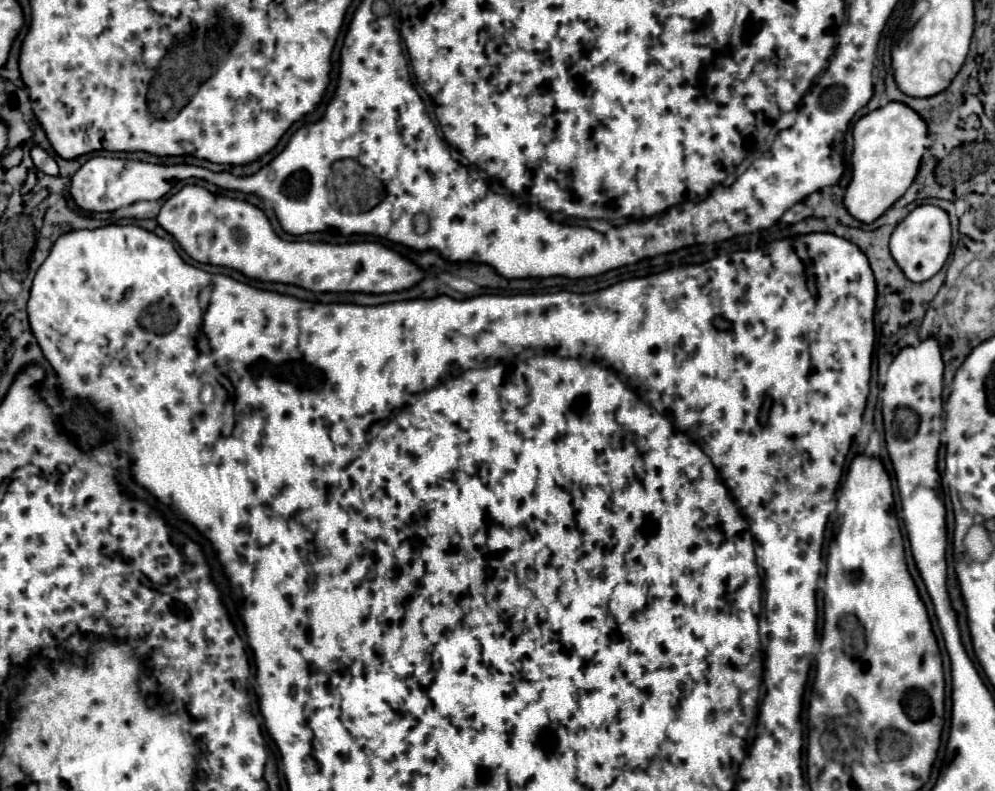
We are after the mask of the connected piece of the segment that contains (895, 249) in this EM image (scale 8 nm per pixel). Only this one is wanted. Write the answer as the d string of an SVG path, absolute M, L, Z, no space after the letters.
M919 205L896 228L890 238L890 248L897 265L915 283L931 279L951 253L951 225L947 213L935 205Z

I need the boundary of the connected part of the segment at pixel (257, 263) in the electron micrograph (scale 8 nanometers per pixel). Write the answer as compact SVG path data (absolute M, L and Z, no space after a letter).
M185 185L177 195L169 197L165 205L161 207L161 213L157 217L159 225L177 239L181 249L199 263L211 263L219 267L229 267L241 271L249 279L265 281L265 283L287 283L297 285L315 293L393 293L413 287L417 281L421 281L423 271L415 267L411 261L395 253L393 249L387 249L381 243L345 243L345 245L329 245L329 243L309 243L309 241L285 241L277 237L273 227L269 225L269 219L261 209L247 201L229 199L221 195L213 195L203 187L197 185Z

